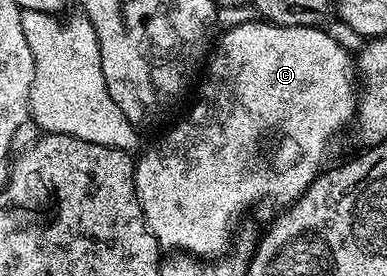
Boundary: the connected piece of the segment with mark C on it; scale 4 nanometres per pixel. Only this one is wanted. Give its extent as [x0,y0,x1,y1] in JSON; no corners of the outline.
[134,18,356,258]

